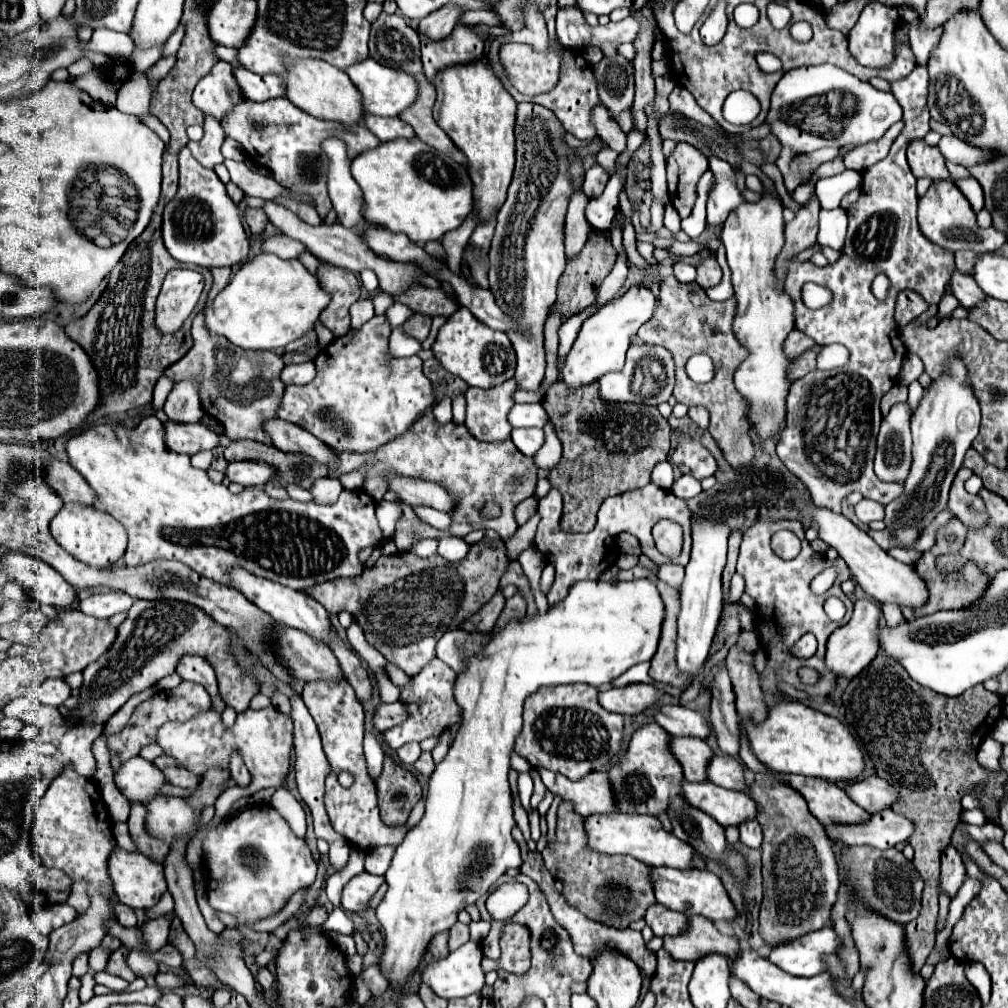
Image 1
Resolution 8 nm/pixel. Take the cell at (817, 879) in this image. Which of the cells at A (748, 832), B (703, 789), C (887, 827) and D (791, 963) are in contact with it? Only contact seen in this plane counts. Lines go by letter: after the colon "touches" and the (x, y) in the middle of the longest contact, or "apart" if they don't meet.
A: touches (762, 831)
B: touches (753, 803)
C: touches (826, 835)
D: touches (800, 935)

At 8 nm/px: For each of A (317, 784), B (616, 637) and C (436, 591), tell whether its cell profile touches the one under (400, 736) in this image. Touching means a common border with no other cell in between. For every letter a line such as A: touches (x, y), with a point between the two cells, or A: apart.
A: apart
B: touches (454, 698)
C: touches (422, 667)

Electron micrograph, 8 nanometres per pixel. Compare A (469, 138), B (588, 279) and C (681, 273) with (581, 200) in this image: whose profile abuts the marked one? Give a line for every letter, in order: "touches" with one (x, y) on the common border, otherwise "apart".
A: apart
B: touches (582, 247)
C: apart

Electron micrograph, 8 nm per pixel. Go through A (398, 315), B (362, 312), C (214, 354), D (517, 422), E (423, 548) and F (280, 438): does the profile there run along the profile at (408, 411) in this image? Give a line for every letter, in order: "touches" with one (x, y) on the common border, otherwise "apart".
A: touches (388, 322)
B: touches (363, 324)
C: touches (280, 400)
D: apart
E: apart
F: touches (306, 430)

